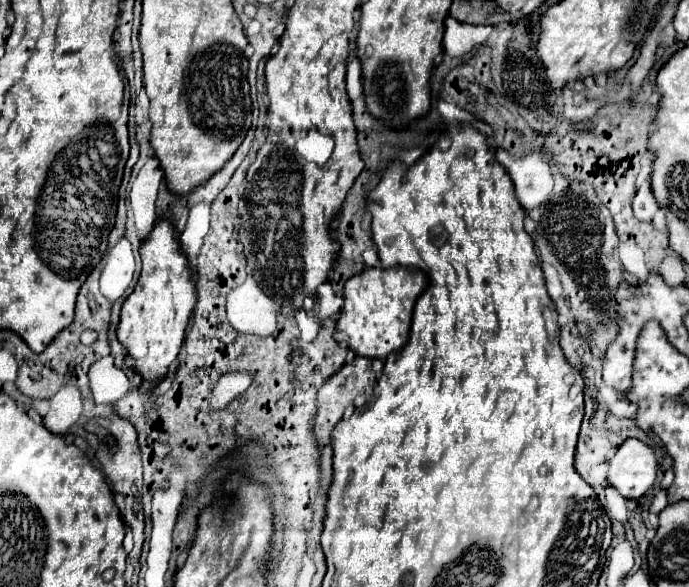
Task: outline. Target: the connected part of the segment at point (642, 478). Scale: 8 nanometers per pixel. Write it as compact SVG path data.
M626 439L608 463L608 483L626 499L640 499L654 485L658 475L654 449L638 439Z

